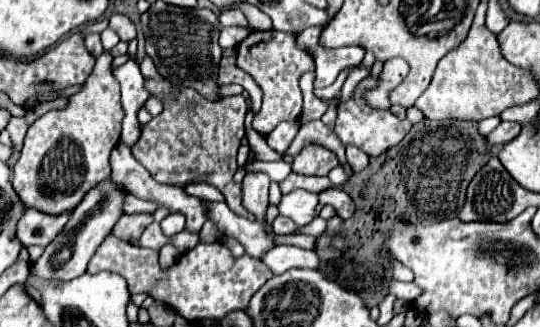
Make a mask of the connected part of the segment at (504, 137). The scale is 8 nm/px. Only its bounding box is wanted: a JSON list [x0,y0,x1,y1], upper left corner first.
[487,122,521,146]

